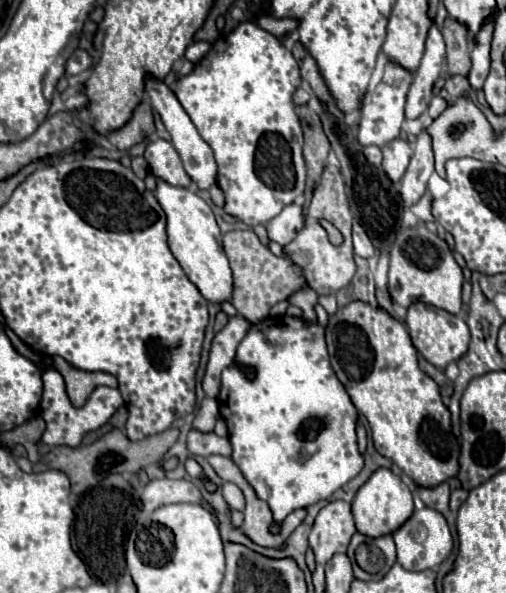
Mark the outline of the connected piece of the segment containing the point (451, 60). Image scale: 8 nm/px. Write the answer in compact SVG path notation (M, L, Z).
M452 18L444 22L444 42L446 42L446 70L450 76L466 76L470 70L470 42L468 32Z

